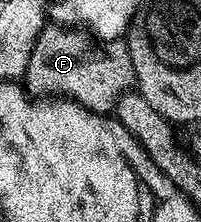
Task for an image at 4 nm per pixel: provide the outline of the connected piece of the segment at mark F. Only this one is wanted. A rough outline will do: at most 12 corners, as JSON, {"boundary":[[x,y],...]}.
{"boundary":[[45,27],[29,94],[111,114],[136,80],[127,42]]}

